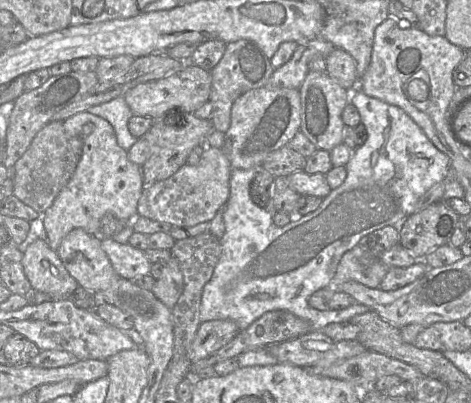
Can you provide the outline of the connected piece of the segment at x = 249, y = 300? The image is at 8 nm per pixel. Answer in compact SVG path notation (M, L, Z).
M359 88L348 91L348 102L357 108L368 138L362 146L353 150L345 167L347 175L344 182L332 189L316 210L303 216L290 215L290 222L278 227L273 222L271 212L257 206L250 196L250 184L259 168L232 170L229 198L223 212L225 233L220 239L221 256L211 279L203 287L201 323L231 320L237 324L239 331L243 331L263 314L283 310L307 321L312 330L321 330L331 323L349 322L354 316L372 311L358 303L341 310L320 311L312 308L308 299L314 292L333 286L332 279L342 256L359 245L363 237L386 226L394 226L399 231L402 221L414 213L420 197L449 175L450 159L432 144L401 108L370 97Z

